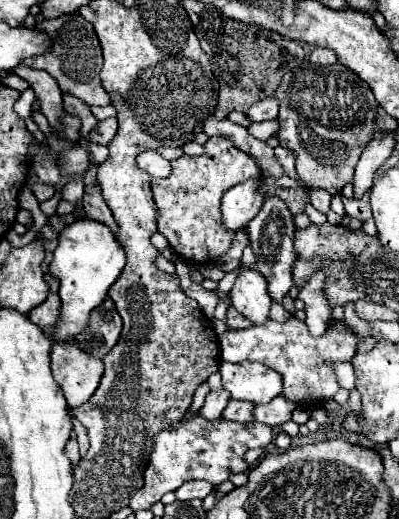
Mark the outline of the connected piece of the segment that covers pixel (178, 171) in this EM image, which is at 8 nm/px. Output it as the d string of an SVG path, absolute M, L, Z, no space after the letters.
M211 137L205 143L205 153L199 157L189 157L183 155L173 161L173 171L165 179L153 179L151 181L151 191L153 199L157 205L157 229L163 233L171 245L171 249L191 265L211 265L211 263L221 263L227 255L227 251L233 245L235 233L229 233L221 225L221 197L223 197L223 187L233 187L237 183L243 183L251 177L259 177L261 169L249 157L247 153L239 151L227 137Z

